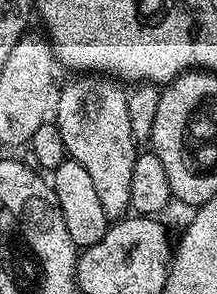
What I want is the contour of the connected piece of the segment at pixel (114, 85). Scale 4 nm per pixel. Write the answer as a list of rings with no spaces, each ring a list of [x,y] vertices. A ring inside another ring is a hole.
[[[74,74],[69,78],[71,80],[63,88],[61,85],[56,92],[56,123],[60,138],[64,138],[67,157],[80,162],[80,166],[88,170],[100,203],[104,205],[107,221],[117,222],[131,211],[132,166],[136,166],[140,151],[139,141],[132,138],[132,125],[128,119],[127,89],[106,74]]]

